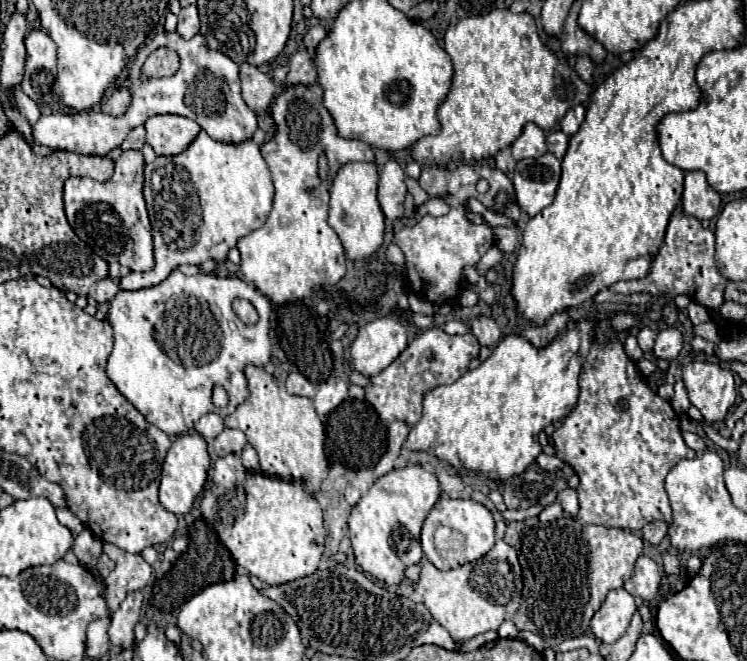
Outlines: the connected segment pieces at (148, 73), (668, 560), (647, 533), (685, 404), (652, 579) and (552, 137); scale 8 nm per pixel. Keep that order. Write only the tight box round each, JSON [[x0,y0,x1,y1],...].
[[143,49,179,77],[663,553,681,575],[643,521,667,545],[671,379,689,414],[625,555,661,601],[547,129,569,159]]

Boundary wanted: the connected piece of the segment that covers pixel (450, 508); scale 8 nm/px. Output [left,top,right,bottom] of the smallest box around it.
[421,499,495,571]

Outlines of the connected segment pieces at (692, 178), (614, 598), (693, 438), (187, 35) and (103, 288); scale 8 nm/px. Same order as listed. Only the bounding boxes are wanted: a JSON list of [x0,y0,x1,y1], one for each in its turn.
[[681,171,721,219],[591,587,637,643],[683,433,705,453],[177,7,199,39],[89,277,118,303]]

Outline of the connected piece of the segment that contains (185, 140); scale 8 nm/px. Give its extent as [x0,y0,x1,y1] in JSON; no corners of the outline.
[145,115,201,157]

